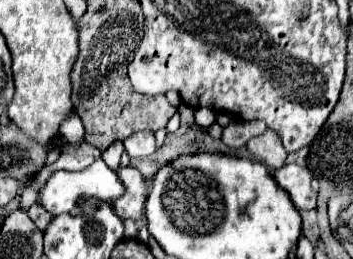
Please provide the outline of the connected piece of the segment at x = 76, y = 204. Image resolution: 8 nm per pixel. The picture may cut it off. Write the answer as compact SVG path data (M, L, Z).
M97 159L93 165L89 165L83 171L57 171L57 173L53 173L39 193L39 203L51 215L61 215L61 213L91 215L97 211L101 201L113 205L113 201L119 199L123 195L123 191L125 191L125 187L123 187L121 179L117 177L117 173L113 169L109 169L103 159Z

